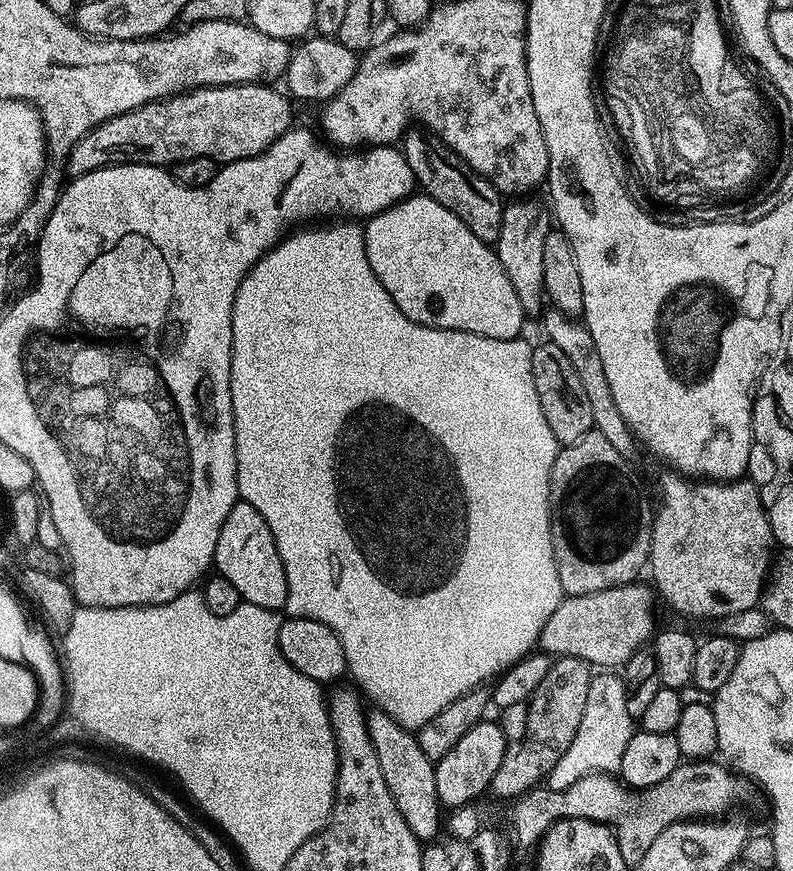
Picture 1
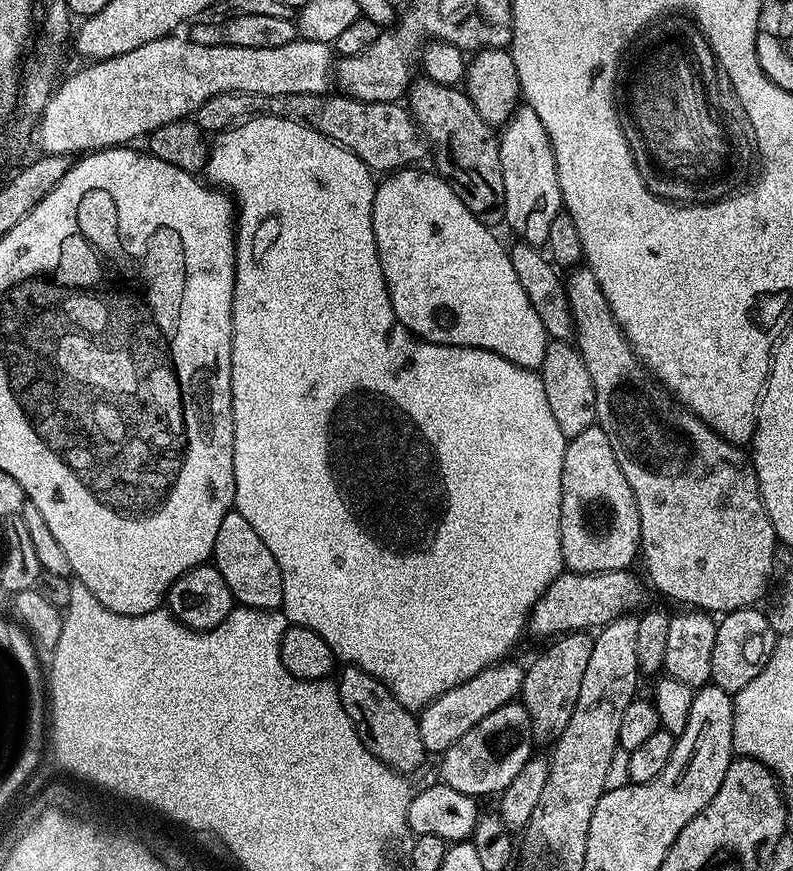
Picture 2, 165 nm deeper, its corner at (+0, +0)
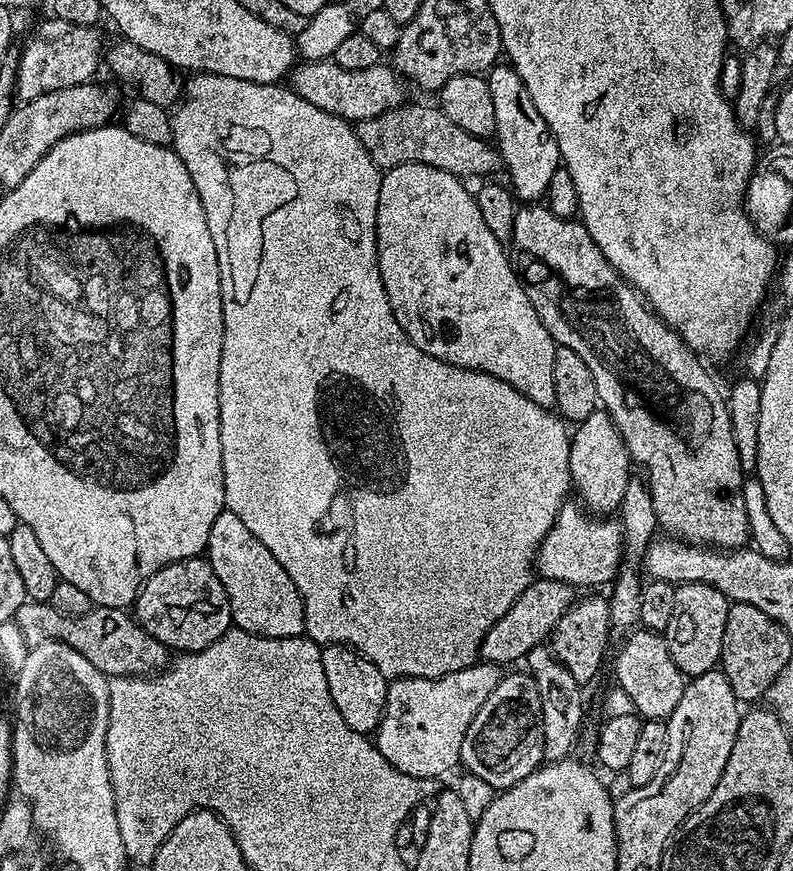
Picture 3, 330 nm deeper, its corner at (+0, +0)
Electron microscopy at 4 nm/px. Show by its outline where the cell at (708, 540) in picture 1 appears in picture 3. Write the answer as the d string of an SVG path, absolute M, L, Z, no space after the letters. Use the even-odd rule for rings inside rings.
M520 206L517 207L514 218L514 234L510 241L510 256L514 261L516 275L519 276L521 284L526 290L526 298L534 302L534 310L538 310L538 318L542 318L542 326L552 335L561 348L574 350L586 366L590 366L590 374L594 374L594 386L598 386L599 407L607 412L614 422L618 434L622 434L622 440L626 442L629 456L633 465L640 464L643 475L648 482L648 489L654 502L654 514L656 523L661 529L664 528L669 537L675 538L689 546L703 546L713 550L739 550L749 543L750 535L748 531L748 518L746 512L746 502L744 501L744 464L742 455L736 445L736 431L732 429L732 411L728 408L725 393L720 393L720 388L716 385L716 380L704 369L705 361L697 353L692 351L690 346L686 346L683 338L676 333L671 326L663 324L659 316L648 307L639 292L632 287L628 281L623 280L606 262L606 254L598 250L594 238L586 230L583 222L576 218L565 218L556 216L546 206Z

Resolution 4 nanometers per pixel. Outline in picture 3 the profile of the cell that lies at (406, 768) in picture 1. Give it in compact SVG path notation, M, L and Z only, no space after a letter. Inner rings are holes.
M345 644L323 645L322 670L330 686L330 698L334 698L338 714L342 714L346 726L355 732L375 733L384 717L384 707L388 701L388 677L382 675L378 666L374 666L374 662L366 659L361 652L356 652Z

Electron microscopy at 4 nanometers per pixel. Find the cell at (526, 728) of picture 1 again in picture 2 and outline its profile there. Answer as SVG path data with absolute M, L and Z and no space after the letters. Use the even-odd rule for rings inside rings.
M587 631L565 632L555 637L552 644L532 665L524 668L524 681L519 699L532 719L532 735L537 741L555 741L562 734L570 714L574 714L574 702L578 702L578 689L586 666L590 663L593 637Z

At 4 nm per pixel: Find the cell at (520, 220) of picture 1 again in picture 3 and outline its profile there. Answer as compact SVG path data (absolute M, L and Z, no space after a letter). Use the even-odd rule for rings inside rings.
M504 62L497 63L487 73L486 79L490 86L490 99L494 102L494 144L506 172L508 168L510 187L517 201L543 201L547 197L550 180L562 166L558 142L546 126L542 114L538 114L538 106L534 106L530 90L526 90L522 78L518 78L512 67Z

